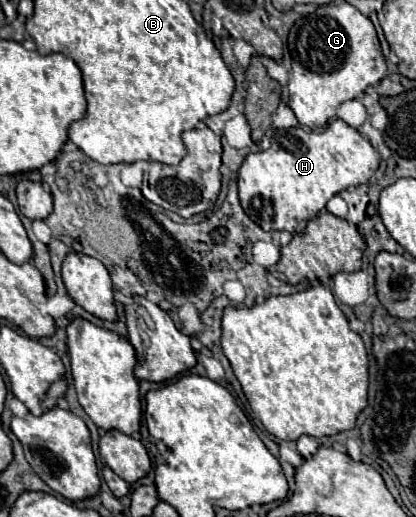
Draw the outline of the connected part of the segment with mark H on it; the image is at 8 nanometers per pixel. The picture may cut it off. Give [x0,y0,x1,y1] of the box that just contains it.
[239,119,379,231]

